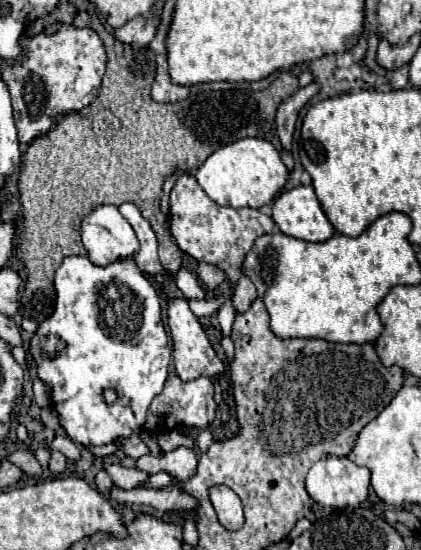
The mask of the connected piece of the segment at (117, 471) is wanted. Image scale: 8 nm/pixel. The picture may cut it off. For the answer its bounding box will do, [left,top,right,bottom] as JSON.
[105,464,147,490]

